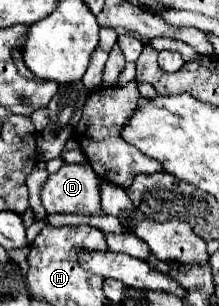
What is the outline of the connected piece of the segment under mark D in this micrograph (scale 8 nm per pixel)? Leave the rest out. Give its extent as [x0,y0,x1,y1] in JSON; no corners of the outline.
[39,164,101,214]

